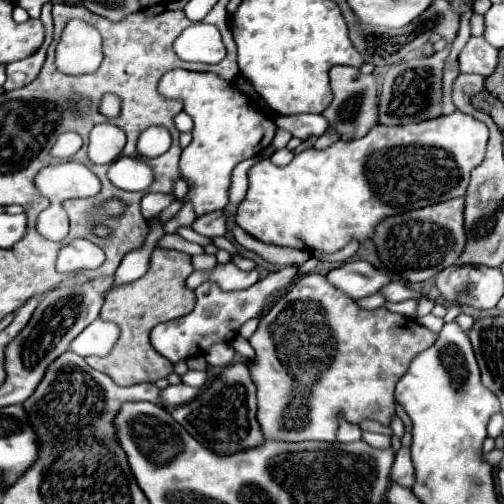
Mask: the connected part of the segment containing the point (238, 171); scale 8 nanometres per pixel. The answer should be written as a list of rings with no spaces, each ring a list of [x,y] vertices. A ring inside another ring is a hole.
[[[266,155],[246,159],[246,161],[242,161],[242,163],[238,163],[234,167],[234,171],[232,171],[232,187],[230,187],[230,203],[232,205],[238,205],[244,199],[246,189],[248,189],[248,171],[250,171],[252,165],[256,165],[262,159],[266,159]]]

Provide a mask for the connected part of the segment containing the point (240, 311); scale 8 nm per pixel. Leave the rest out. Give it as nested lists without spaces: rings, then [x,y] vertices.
[[[290,265],[290,267],[284,267],[284,269],[276,271],[276,273],[266,275],[264,279],[260,279],[250,289],[234,291],[234,293],[220,291],[220,287],[214,285],[214,283],[204,283],[204,285],[200,285],[196,289],[196,307],[194,307],[194,311],[190,315],[186,315],[186,317],[176,319],[176,321],[156,325],[152,329],[152,333],[150,333],[150,343],[160,355],[164,355],[172,363],[178,363],[178,361],[188,359],[188,357],[204,355],[216,343],[230,343],[238,335],[240,327],[246,321],[258,317],[264,309],[268,309],[268,303],[272,299],[276,299],[280,291],[290,287],[290,283],[296,279],[296,275],[298,275],[298,267]]]

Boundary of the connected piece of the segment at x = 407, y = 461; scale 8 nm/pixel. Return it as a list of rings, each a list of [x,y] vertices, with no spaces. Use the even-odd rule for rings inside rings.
[[[402,447],[396,453],[390,479],[392,481],[398,481],[404,487],[412,487],[414,485],[414,465],[412,465],[412,459],[410,459],[410,449]]]

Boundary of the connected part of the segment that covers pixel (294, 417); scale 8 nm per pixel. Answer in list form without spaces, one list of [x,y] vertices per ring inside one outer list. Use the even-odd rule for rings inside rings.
[[[310,273],[310,275],[304,275],[294,287],[292,291],[288,291],[286,295],[282,295],[274,307],[260,319],[260,325],[256,329],[256,333],[250,337],[250,345],[254,347],[256,355],[254,359],[248,361],[248,369],[250,369],[250,375],[258,387],[258,421],[260,421],[260,427],[264,431],[264,437],[266,439],[282,439],[282,441],[336,441],[336,431],[338,431],[338,411],[344,413],[346,421],[350,423],[360,423],[364,419],[374,419],[382,425],[390,425],[392,417],[396,415],[396,401],[394,401],[394,387],[398,383],[398,379],[408,371],[410,367],[410,361],[420,353],[432,347],[434,341],[436,341],[436,333],[432,333],[430,329],[422,327],[418,321],[414,319],[408,319],[406,323],[406,317],[398,315],[398,313],[390,313],[386,311],[384,307],[382,309],[376,309],[376,311],[366,311],[362,309],[354,299],[350,299],[348,295],[344,295],[342,291],[338,291],[336,287],[333,287],[322,275],[316,275],[316,273]]]

